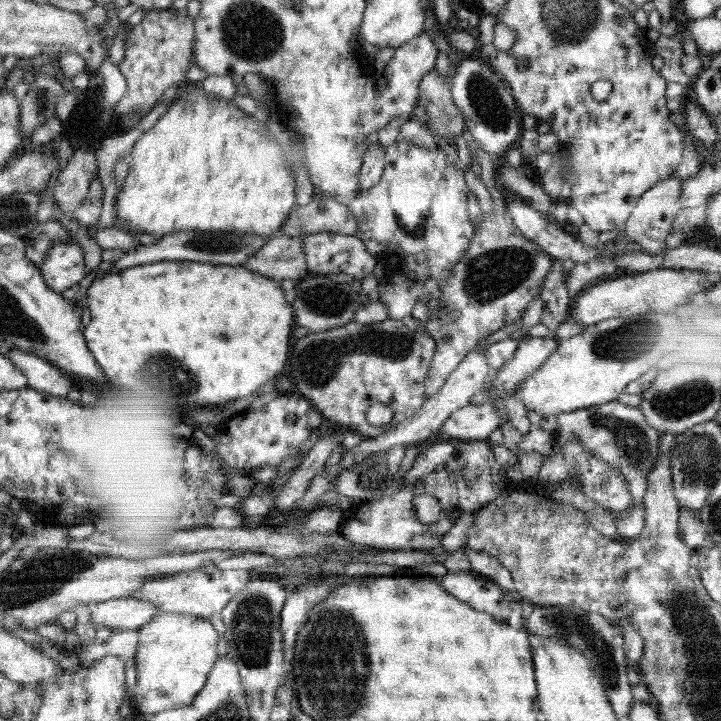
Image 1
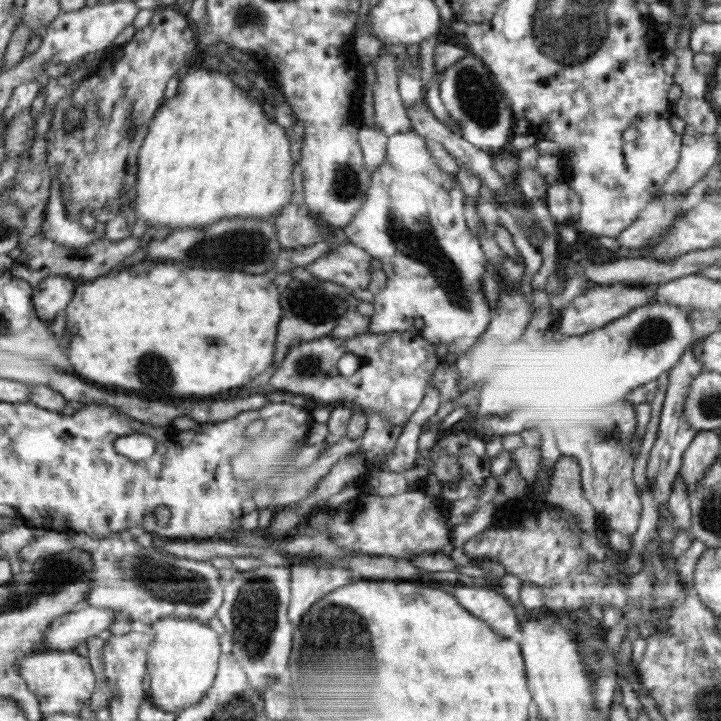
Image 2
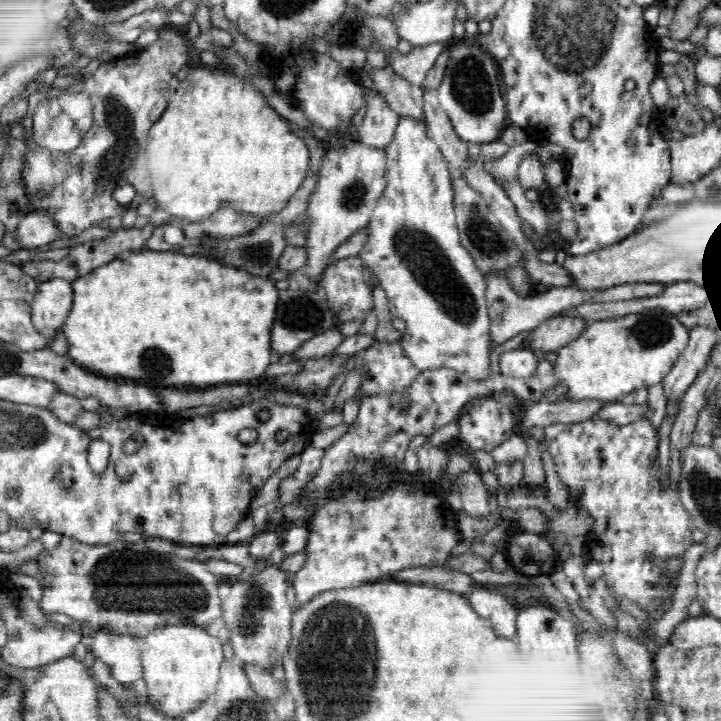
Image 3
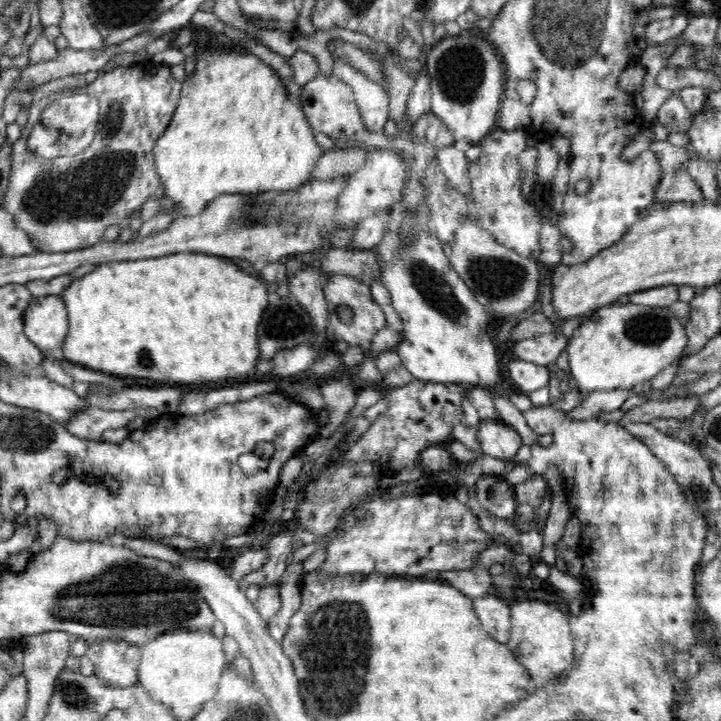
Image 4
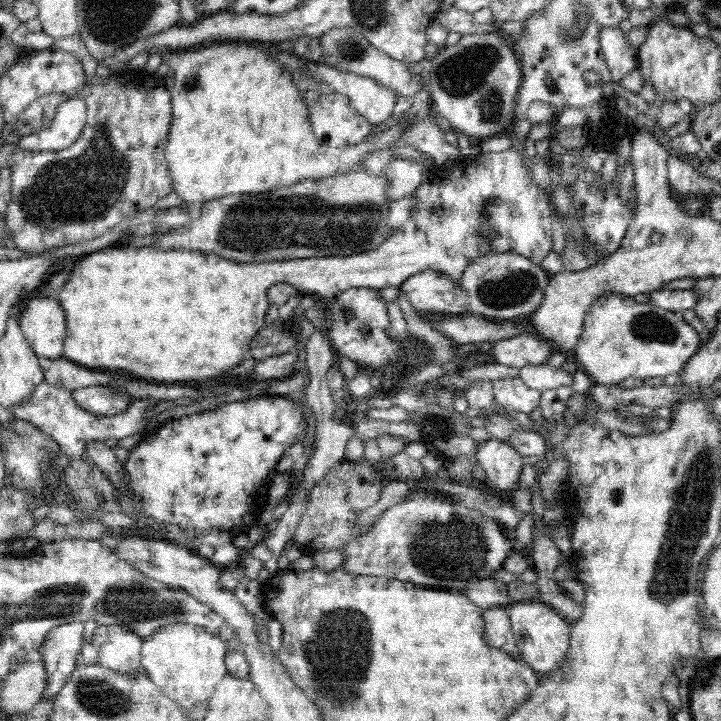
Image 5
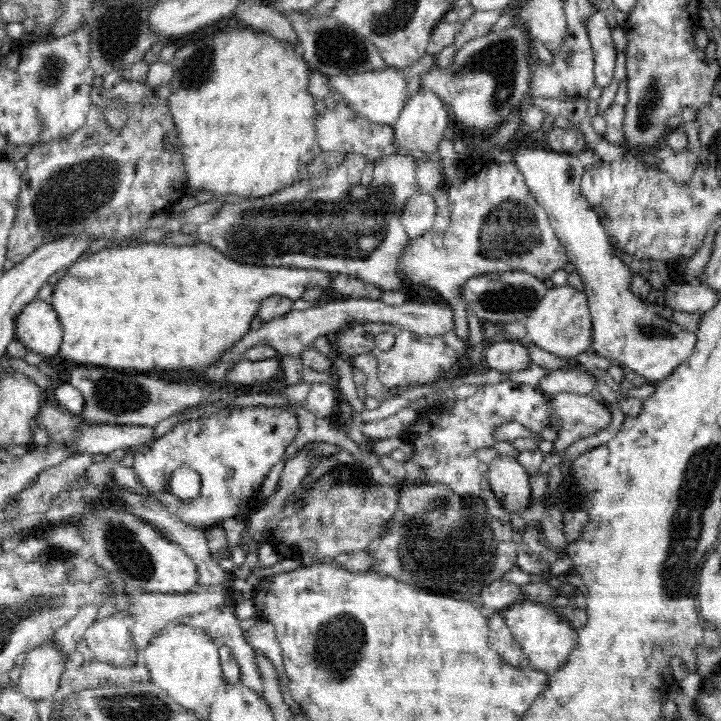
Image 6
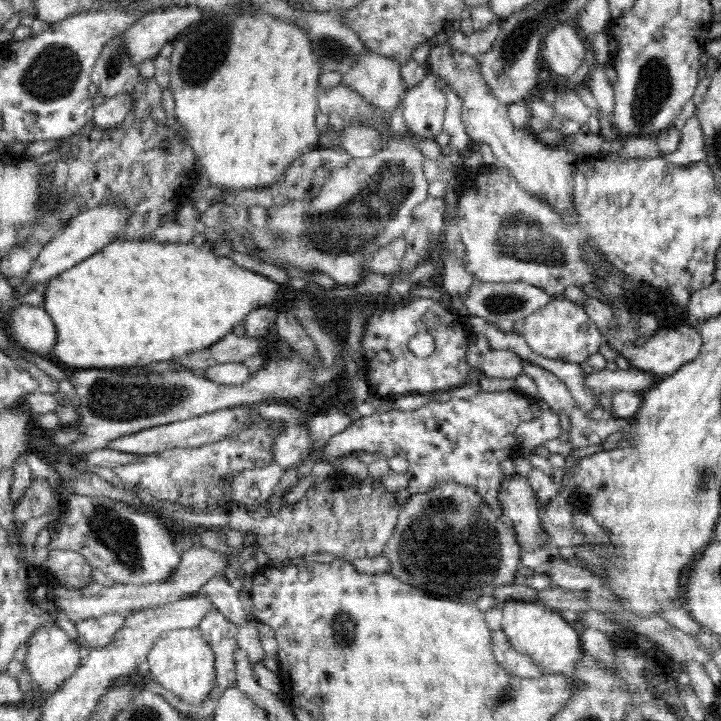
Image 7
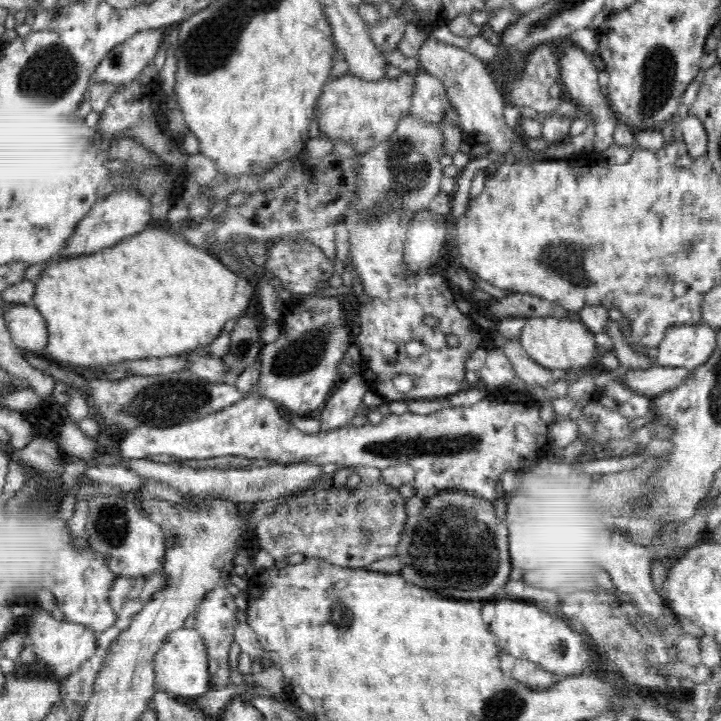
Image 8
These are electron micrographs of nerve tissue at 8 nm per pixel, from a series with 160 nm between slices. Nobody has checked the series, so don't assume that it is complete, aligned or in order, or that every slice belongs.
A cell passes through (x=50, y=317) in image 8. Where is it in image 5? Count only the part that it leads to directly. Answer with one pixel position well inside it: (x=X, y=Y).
(x=182, y=316)

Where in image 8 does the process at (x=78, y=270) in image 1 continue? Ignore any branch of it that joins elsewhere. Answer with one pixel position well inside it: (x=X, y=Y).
(x=28, y=329)

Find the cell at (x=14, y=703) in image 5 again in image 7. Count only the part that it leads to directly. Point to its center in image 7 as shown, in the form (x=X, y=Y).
(x=52, y=657)

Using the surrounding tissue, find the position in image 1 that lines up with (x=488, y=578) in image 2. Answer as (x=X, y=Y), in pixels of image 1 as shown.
(x=487, y=575)

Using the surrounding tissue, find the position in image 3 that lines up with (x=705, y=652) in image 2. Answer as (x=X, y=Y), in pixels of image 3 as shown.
(x=711, y=651)

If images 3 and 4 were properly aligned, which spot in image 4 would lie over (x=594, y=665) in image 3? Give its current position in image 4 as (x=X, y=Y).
(x=597, y=670)

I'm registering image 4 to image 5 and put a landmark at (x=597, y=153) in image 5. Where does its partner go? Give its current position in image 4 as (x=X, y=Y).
(x=593, y=154)

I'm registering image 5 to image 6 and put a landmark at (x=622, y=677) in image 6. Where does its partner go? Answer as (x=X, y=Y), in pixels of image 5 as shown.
(x=622, y=677)

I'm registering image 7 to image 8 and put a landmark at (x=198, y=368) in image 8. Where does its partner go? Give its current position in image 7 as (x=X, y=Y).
(x=198, y=368)

